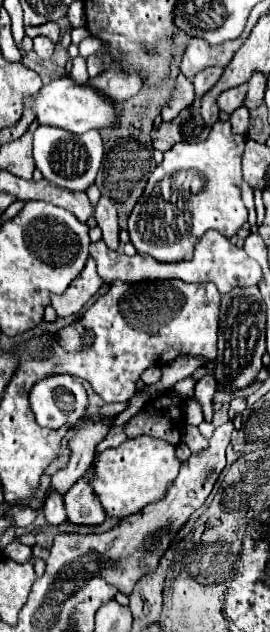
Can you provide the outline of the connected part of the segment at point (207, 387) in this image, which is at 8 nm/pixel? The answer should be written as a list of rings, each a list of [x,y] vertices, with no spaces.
[[[204,375],[202,379],[196,381],[196,389],[194,389],[194,397],[196,401],[202,405],[204,411],[204,421],[212,421],[212,397],[216,393],[216,381],[212,375]]]

